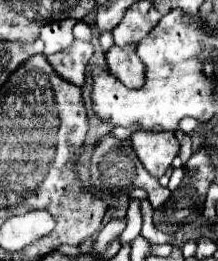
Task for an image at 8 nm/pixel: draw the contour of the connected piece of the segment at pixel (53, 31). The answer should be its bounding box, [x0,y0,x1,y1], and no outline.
[41,19,77,55]

